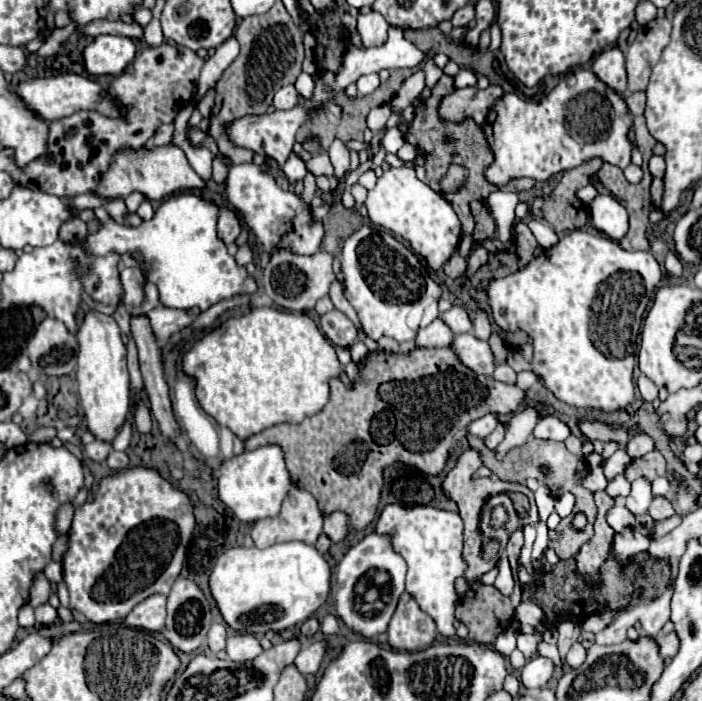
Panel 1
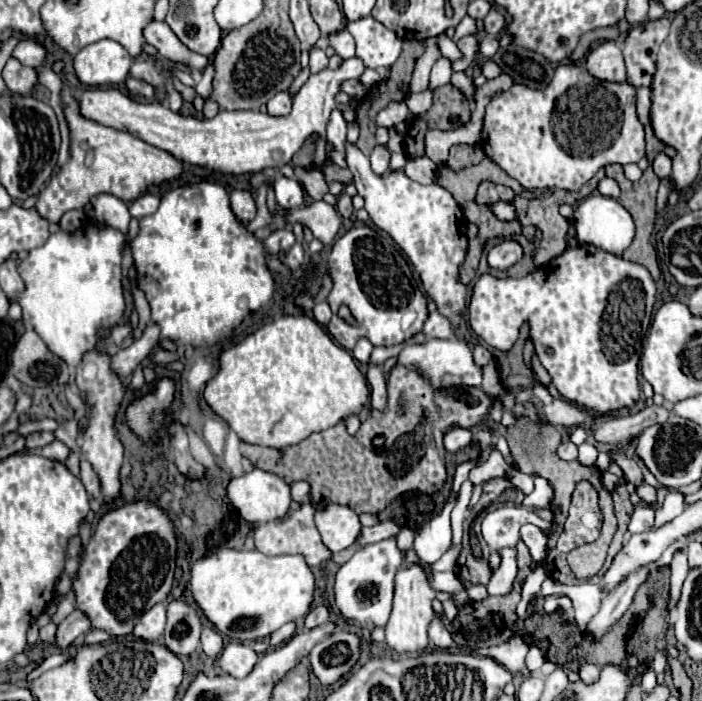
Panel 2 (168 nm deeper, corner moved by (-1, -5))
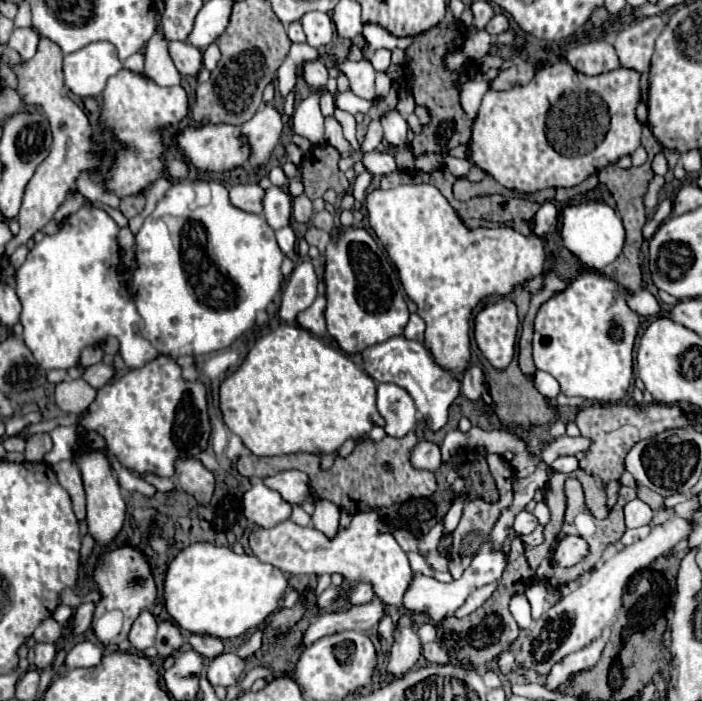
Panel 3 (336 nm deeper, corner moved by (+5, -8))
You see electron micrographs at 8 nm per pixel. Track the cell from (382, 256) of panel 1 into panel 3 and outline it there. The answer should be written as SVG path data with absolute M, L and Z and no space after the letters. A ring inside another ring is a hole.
M349 227L335 243L335 249L327 251L325 285L327 331L345 353L361 353L365 347L401 335L405 329L409 311L397 271L381 243L365 229Z

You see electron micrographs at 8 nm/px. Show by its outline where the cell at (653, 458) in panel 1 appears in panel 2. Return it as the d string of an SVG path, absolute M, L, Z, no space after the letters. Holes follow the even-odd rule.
M643 482L643 484L639 484L635 490L637 490L637 494L639 494L641 500L645 500L645 502L649 502L649 504L655 504L655 502L657 502L657 490L655 490L651 484Z

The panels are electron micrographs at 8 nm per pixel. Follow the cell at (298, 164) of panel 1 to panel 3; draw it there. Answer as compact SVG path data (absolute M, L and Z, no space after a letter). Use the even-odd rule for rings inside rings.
M271 187L265 191L265 199L263 199L263 217L267 221L269 227L273 229L281 229L285 225L289 225L291 221L291 197L285 189L281 187Z

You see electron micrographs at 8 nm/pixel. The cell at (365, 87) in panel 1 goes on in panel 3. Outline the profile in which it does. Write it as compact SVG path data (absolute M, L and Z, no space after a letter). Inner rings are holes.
M323 59L305 61L305 63L301 65L301 75L303 75L303 79L305 79L305 83L307 83L309 87L319 87L319 85L325 85L325 83L327 83L327 79L329 79Z

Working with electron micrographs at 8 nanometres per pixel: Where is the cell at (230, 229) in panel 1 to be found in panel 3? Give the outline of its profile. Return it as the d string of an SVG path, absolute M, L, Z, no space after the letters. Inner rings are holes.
M245 183L245 185L233 185L229 189L231 203L243 211L249 213L263 213L263 195L265 191L257 183Z

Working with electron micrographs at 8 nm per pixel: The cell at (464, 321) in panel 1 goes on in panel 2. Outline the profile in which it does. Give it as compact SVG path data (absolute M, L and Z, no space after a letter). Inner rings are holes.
M431 312L427 318L427 324L423 326L423 334L429 340L460 340L455 336L455 328L449 322L449 318L445 318L439 312Z

